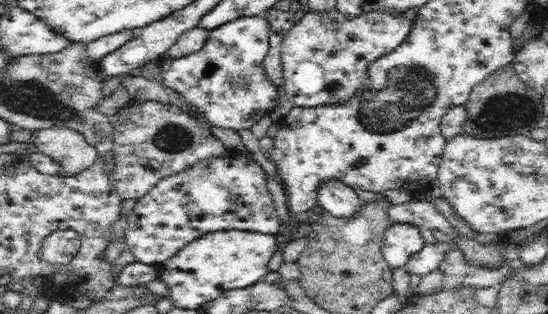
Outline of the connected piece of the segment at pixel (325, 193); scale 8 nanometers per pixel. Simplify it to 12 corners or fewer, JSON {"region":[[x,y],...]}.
{"region":[[322,179],[317,206],[336,217],[355,213],[360,200],[347,183]]}

